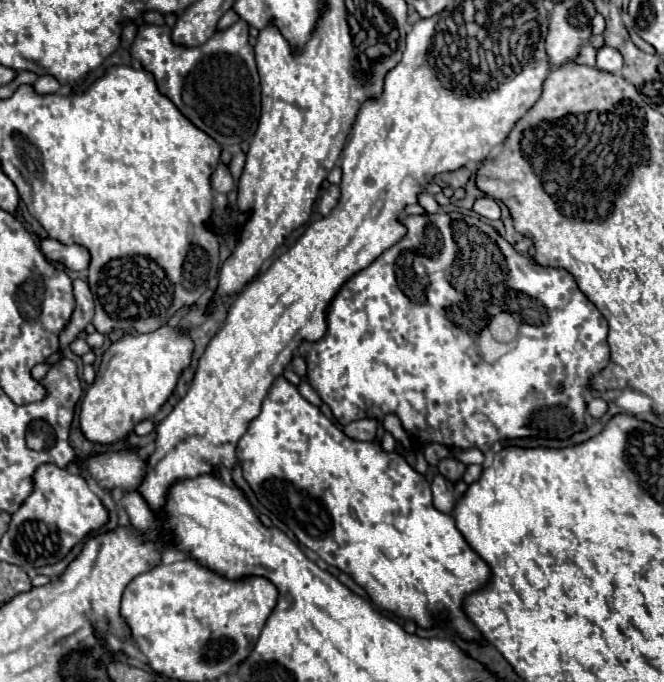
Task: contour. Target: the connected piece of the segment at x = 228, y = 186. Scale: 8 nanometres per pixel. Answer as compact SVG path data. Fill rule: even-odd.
M218 162L218 166L214 168L214 172L210 176L210 184L216 194L228 194L234 188L234 180L232 180L226 164Z

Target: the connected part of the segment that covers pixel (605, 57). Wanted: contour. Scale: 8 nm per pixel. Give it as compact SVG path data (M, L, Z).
M602 46L598 50L598 58L596 58L596 68L602 68L606 72L620 72L622 70L622 60L616 48L610 46Z

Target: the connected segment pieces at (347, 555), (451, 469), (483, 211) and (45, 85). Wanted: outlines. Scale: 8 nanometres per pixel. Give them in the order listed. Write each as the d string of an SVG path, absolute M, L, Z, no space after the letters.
M278 376L262 402L260 414L248 424L246 434L238 440L236 456L244 478L258 500L292 530L300 544L316 552L326 564L350 574L376 606L394 612L396 616L410 618L422 628L432 626L432 612L448 610L454 630L462 638L474 640L480 636L464 616L462 600L466 594L486 584L490 568L458 532L452 514L434 508L426 478L418 474L402 454L384 452L376 440L358 442L348 438L318 406L304 400L294 384L284 376Z
M442 458L442 460L438 462L438 472L440 472L444 478L448 478L450 482L460 480L462 474L464 474L464 470L466 470L466 464L458 462L456 458Z
M481 197L473 205L473 210L488 219L496 220L501 216L501 209L498 203L490 197Z
M46 74L40 76L33 86L38 94L52 94L60 89L61 84L53 76Z

